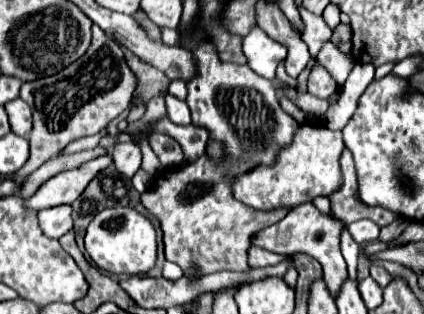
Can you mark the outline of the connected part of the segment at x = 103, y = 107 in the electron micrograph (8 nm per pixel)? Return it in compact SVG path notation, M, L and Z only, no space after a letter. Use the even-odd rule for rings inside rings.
M98 25L92 27L92 43L84 57L64 67L60 73L24 83L20 99L24 99L34 115L34 129L30 133L30 161L24 167L26 175L36 171L50 157L58 155L68 143L96 135L114 117L118 117L132 101L136 77L124 61L122 47L110 39Z

